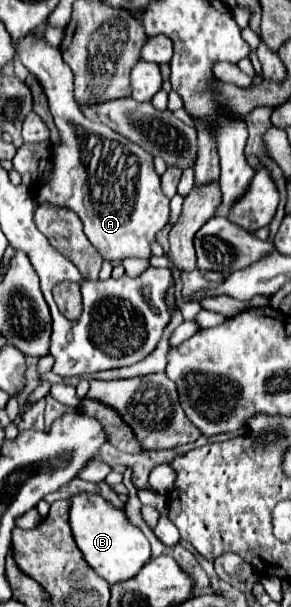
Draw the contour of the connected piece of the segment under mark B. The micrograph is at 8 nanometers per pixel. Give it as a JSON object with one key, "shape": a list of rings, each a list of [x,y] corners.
{"shape":[[[80,493],[70,499],[70,527],[76,539],[78,549],[82,551],[84,559],[92,565],[92,569],[104,577],[110,585],[128,581],[140,573],[140,569],[150,561],[150,543],[144,533],[134,527],[126,513],[98,493]]]}

